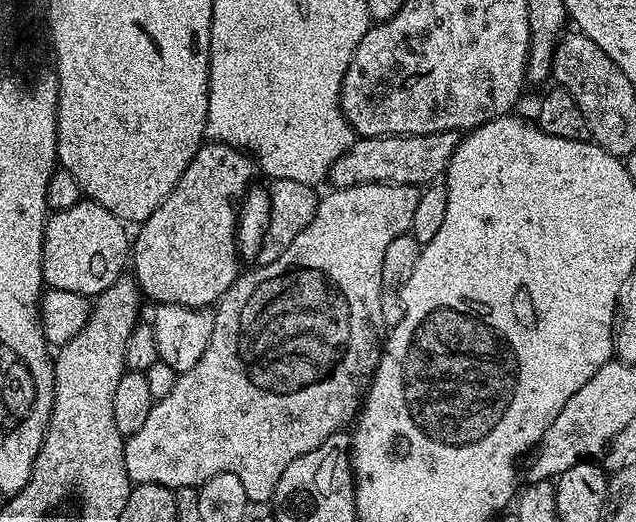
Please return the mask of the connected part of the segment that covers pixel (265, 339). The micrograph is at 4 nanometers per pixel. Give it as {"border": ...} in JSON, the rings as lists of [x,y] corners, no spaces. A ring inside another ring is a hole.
{"border":[[[368,182],[348,186],[342,190],[336,188],[330,190],[326,198],[324,195],[318,201],[317,211],[311,224],[307,224],[307,228],[303,228],[303,232],[299,232],[299,236],[291,240],[287,252],[283,252],[279,260],[271,260],[271,264],[262,266],[254,265],[253,270],[247,271],[246,274],[245,271],[238,273],[231,288],[216,303],[211,344],[207,344],[207,352],[199,356],[199,364],[195,364],[195,368],[184,371],[178,377],[175,388],[167,392],[167,396],[156,399],[151,408],[151,416],[147,416],[143,428],[139,428],[139,432],[125,438],[125,467],[129,473],[130,483],[150,482],[170,488],[178,486],[200,488],[204,482],[211,480],[211,476],[231,472],[237,474],[239,480],[243,480],[250,503],[268,503],[279,484],[279,476],[287,472],[287,464],[291,464],[291,460],[302,458],[307,452],[319,448],[323,440],[338,433],[349,421],[350,425],[358,417],[369,385],[373,383],[373,373],[377,371],[383,349],[381,325],[384,324],[385,313],[387,313],[381,300],[383,256],[387,253],[387,244],[391,244],[395,236],[410,233],[415,220],[415,204],[419,190],[415,186],[394,182]]]}

